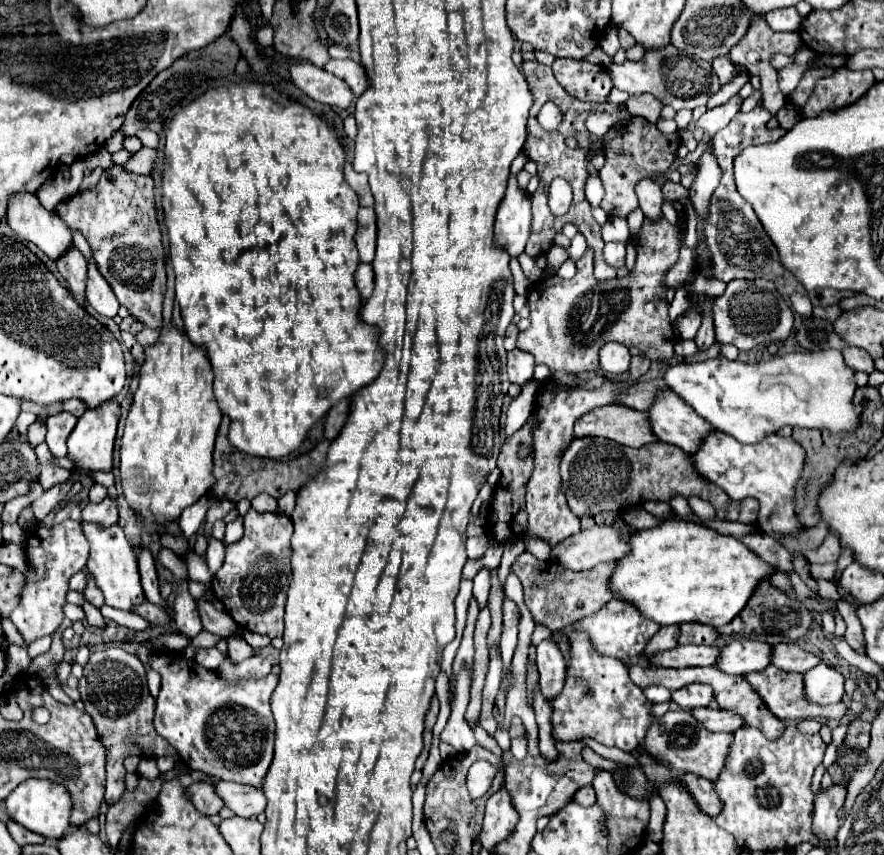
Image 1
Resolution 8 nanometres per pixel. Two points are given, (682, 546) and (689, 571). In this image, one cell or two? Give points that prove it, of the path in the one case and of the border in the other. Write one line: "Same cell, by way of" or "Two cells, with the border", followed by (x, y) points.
Same cell, by way of (684, 557)

